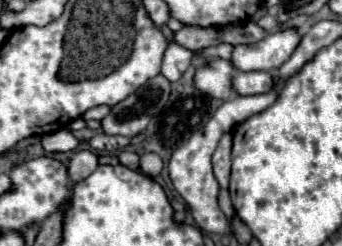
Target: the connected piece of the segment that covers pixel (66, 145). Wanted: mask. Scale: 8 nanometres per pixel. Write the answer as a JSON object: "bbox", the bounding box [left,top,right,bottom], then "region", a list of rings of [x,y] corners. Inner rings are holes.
{"bbox":[43,130,79,152],"region":[[[57,130],[53,134],[43,136],[45,152],[71,152],[79,146],[79,140],[69,130]]]}

